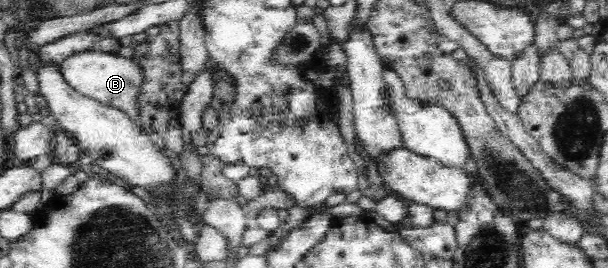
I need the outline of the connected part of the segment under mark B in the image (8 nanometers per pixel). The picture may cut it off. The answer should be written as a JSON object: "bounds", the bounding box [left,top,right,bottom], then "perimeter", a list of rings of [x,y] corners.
{"bounds":[59,51,144,126],"perimeter":[[[85,51],[66,58],[59,66],[66,83],[82,96],[121,110],[132,122],[140,126],[142,117],[139,107],[144,86],[144,71],[134,58],[123,58],[114,53]]]}

